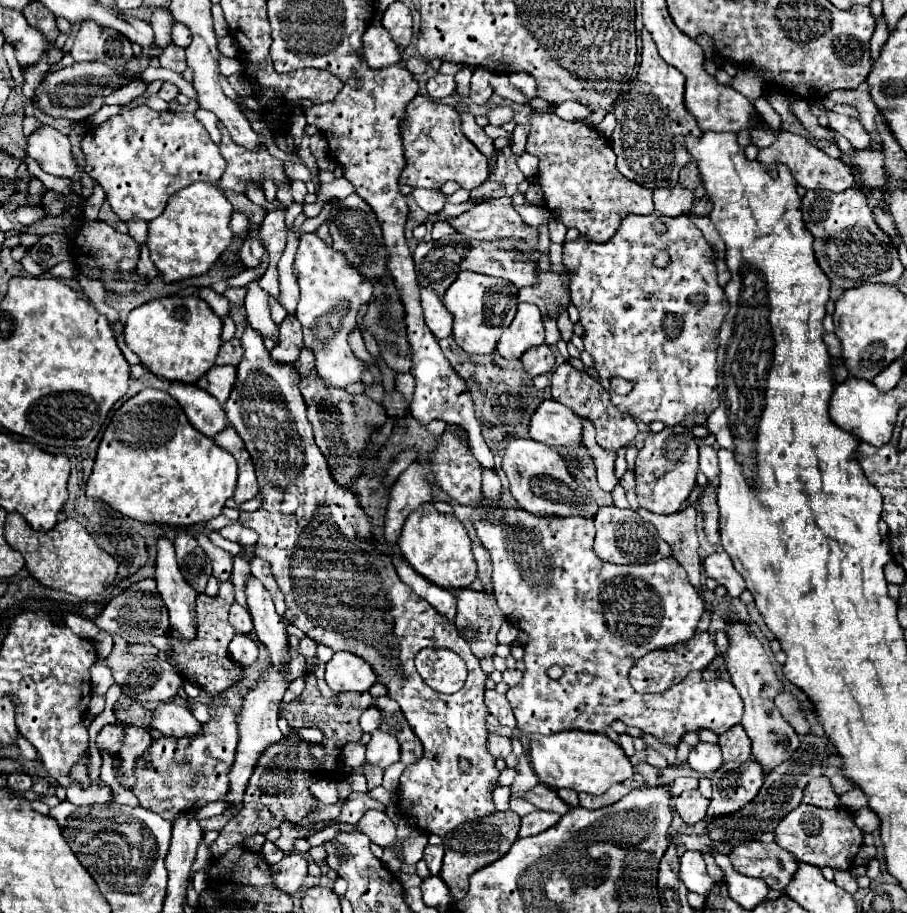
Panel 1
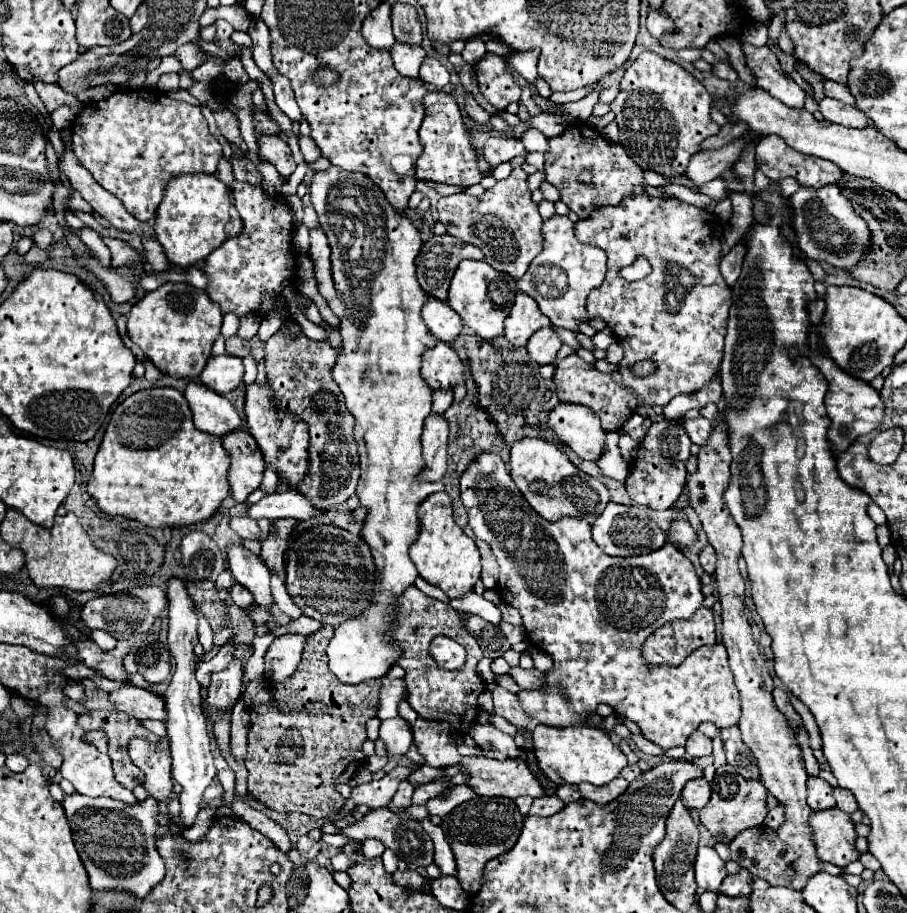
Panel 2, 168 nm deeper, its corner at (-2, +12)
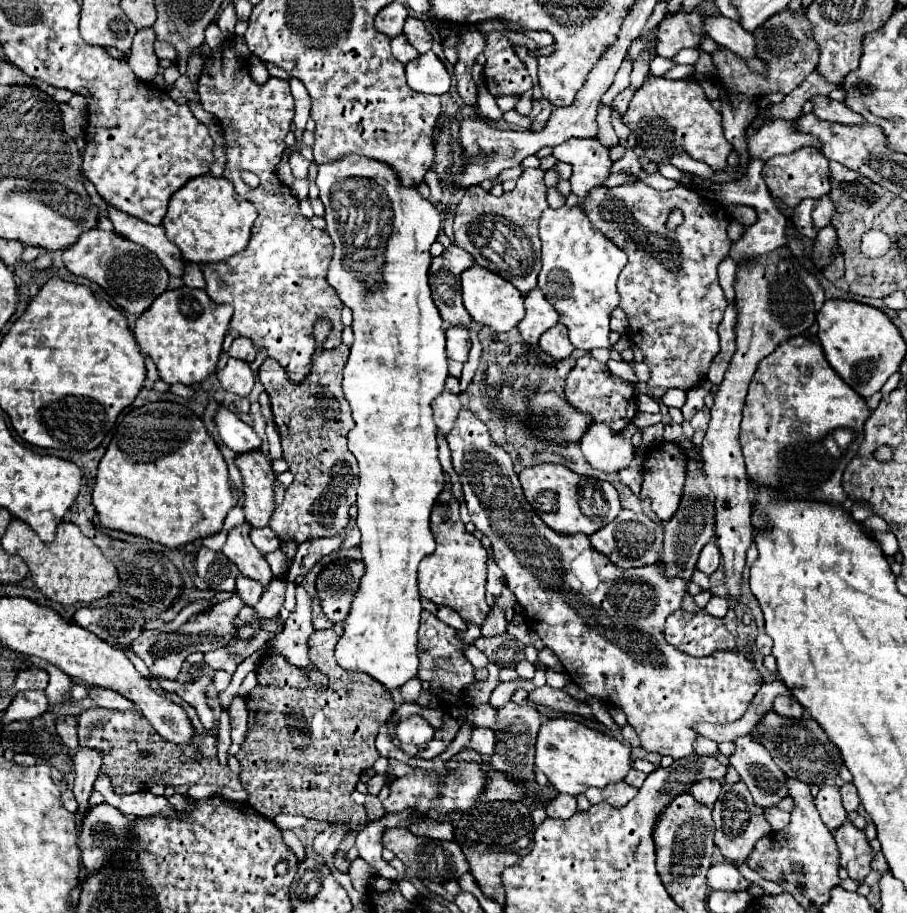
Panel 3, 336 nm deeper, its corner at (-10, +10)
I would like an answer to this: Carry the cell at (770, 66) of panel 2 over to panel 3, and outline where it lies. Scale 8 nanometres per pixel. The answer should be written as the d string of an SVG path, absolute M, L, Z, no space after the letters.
M711 16L705 20L705 30L707 34L721 46L729 48L735 54L741 54L745 58L747 66L751 70L757 70L759 74L765 74L767 66L755 56L755 38L751 32L747 32L739 22L725 18L725 16Z

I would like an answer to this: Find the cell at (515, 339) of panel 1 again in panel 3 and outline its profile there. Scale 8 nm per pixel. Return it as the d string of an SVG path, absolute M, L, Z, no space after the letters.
M535 288L525 296L525 318L519 322L517 330L527 344L535 346L541 334L557 324L557 318L557 310L545 300L541 290Z

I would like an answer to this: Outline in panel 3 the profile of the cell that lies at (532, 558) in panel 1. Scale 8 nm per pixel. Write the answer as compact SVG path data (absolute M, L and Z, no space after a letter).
M467 408L459 412L453 430L447 434L447 442L451 448L453 468L463 484L471 522L491 540L495 562L503 570L509 590L525 610L525 624L529 630L539 634L549 650L559 656L571 682L583 688L587 696L613 704L627 714L627 722L635 728L641 746L647 752L667 754L673 758L691 756L693 740L697 738L693 724L727 724L739 720L747 712L761 686L761 674L741 650L693 658L669 646L663 638L667 616L675 610L681 610L683 598L689 596L689 582L683 578L665 578L661 566L657 564L621 570L619 566L613 566L613 562L609 562L609 558L605 558L601 552L591 548L589 536L571 534L565 538L563 534L549 530L529 506L521 482L513 470L511 456L493 442L487 426L479 422Z

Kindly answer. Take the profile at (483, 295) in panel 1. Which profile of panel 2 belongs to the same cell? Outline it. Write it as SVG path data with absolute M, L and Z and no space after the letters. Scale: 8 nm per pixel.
M465 260L457 266L457 270L453 274L447 302L461 316L465 326L473 328L481 338L491 340L491 338L503 334L503 322L509 316L515 294L517 294L515 280L509 280L509 276L501 276L501 272L497 272L495 268L491 268L485 262Z

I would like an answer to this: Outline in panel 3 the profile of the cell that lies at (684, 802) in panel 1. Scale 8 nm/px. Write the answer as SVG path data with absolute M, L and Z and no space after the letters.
M699 780L699 782L695 782L695 784L691 786L691 796L693 796L697 802L713 808L713 804L715 804L717 798L719 798L721 786L723 786L723 782L717 782L717 780Z

